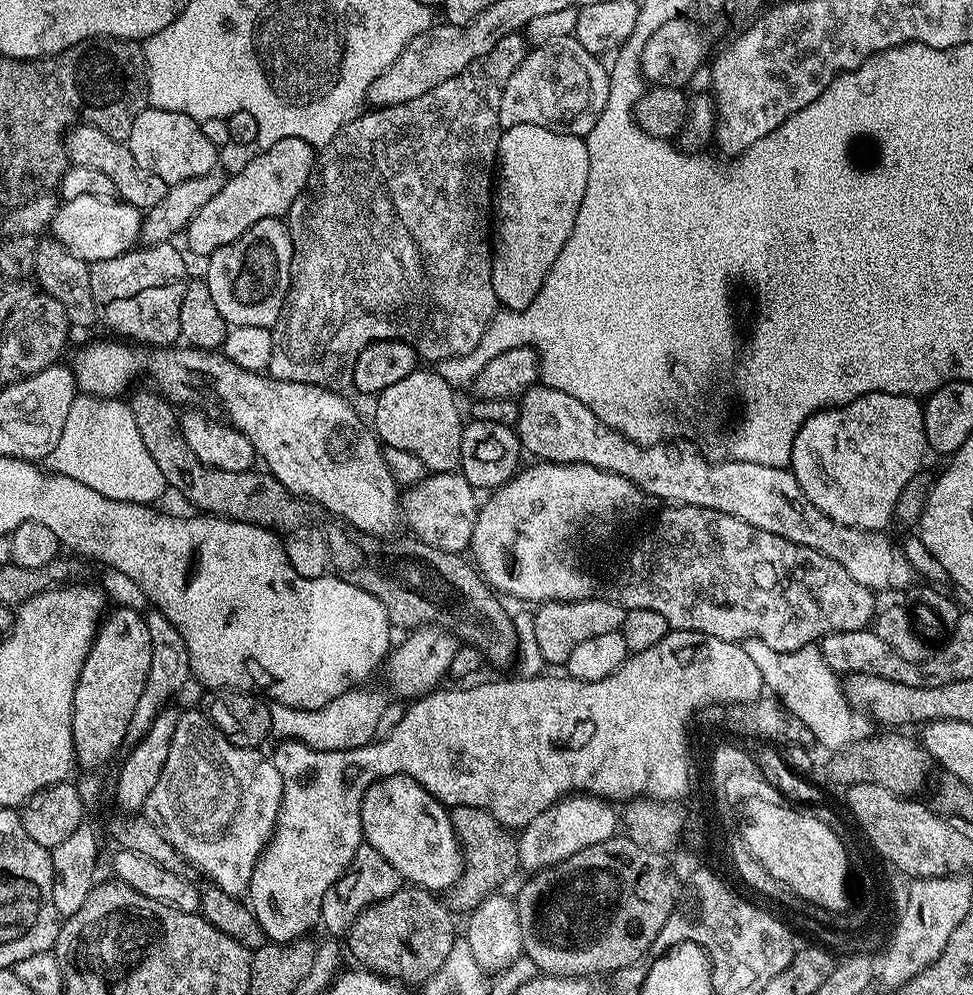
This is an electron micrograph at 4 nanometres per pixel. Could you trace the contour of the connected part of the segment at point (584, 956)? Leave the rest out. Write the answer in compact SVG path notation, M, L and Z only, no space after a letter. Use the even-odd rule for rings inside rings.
M617 834L611 840L603 840L601 844L566 858L561 864L531 873L520 893L514 896L526 960L528 956L529 962L536 967L535 971L546 976L589 978L603 977L603 972L614 974L641 963L652 943L667 929L676 908L678 884L676 888L676 876L668 859L667 855L646 850Z

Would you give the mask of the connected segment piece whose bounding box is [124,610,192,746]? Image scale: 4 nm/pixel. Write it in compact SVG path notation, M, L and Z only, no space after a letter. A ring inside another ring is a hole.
M152 610L149 613L147 613L146 619L150 630L150 646L152 647L150 670L146 674L142 694L138 698L138 702L134 702L134 714L130 718L130 726L124 739L125 745L128 746L137 744L146 734L146 730L150 730L150 726L154 726L154 718L158 718L158 714L173 703L172 696L178 695L183 690L184 683L190 680L192 671L188 661L186 642L180 631L160 612Z

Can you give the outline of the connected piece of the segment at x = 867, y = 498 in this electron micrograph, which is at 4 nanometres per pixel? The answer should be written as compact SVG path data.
M868 392L849 404L815 412L794 438L790 470L798 486L802 486L806 498L810 498L810 502L814 502L822 514L851 528L878 532L887 529L888 523L893 523L898 496L905 489L906 482L921 471L920 463L924 460L924 452L928 451L924 406L917 397Z

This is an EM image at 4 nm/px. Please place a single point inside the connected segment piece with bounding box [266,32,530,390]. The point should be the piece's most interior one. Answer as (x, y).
(393, 244)

